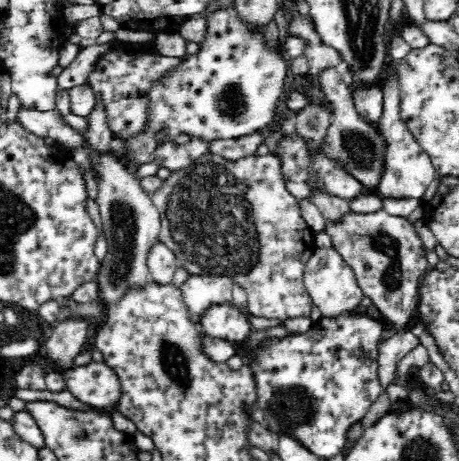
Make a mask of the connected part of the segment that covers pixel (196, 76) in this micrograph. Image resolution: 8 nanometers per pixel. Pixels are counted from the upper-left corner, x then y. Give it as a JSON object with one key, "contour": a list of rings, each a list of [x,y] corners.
{"contour":[[[237,6],[228,9],[216,10],[216,12],[204,13],[208,34],[206,40],[200,42],[200,50],[195,54],[188,54],[182,62],[172,68],[166,76],[156,80],[148,92],[150,108],[148,108],[148,126],[142,130],[142,134],[124,140],[129,146],[129,154],[124,154],[134,162],[152,162],[155,156],[157,138],[166,130],[186,133],[198,137],[206,142],[212,140],[240,139],[243,136],[256,133],[260,129],[270,125],[275,118],[276,103],[282,94],[285,70],[281,69],[284,62],[283,56],[298,58],[304,54],[306,41],[296,36],[288,35],[284,44],[279,42],[279,51],[268,49],[264,43],[264,25],[252,25],[240,15]]]}

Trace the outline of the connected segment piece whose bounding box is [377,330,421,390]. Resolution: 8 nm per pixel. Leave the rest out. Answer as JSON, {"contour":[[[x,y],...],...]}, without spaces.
{"contour":[[[401,330],[388,340],[378,342],[377,371],[384,390],[395,378],[396,363],[420,344],[420,340],[414,336],[412,330]]]}

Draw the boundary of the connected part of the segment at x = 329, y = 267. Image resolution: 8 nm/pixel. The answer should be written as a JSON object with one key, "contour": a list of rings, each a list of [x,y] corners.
{"contour":[[[333,247],[316,248],[311,254],[303,273],[303,285],[307,289],[307,294],[311,296],[313,304],[318,306],[322,317],[355,314],[356,308],[362,302],[361,298],[365,295],[358,287],[358,280],[353,269]]]}

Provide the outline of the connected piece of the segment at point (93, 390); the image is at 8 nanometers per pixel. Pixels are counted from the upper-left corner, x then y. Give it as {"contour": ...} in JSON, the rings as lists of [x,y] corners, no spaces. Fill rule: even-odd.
{"contour":[[[92,360],[92,362],[87,365],[74,366],[62,371],[62,373],[67,384],[67,390],[70,391],[83,406],[103,409],[110,412],[114,429],[122,433],[133,435],[137,431],[136,424],[118,412],[117,404],[121,398],[120,377],[105,361],[96,362]]]}

